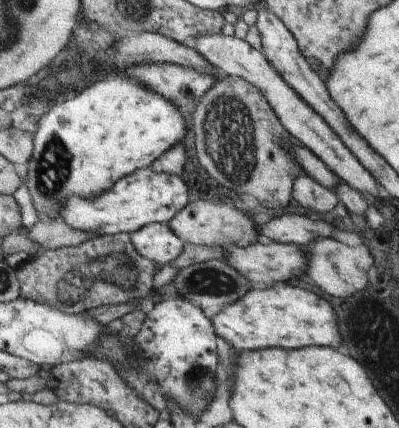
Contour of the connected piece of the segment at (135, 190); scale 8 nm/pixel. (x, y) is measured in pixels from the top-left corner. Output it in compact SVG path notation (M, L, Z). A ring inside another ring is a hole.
M184 143L176 144L167 153L158 157L151 167L134 172L122 180L118 180L112 190L106 190L94 198L72 196L60 210L61 220L72 228L80 228L84 232L98 232L102 235L133 233L149 224L166 224L174 220L188 204L188 184L182 180L182 172L186 166ZM178 174L178 176L174 176Z

